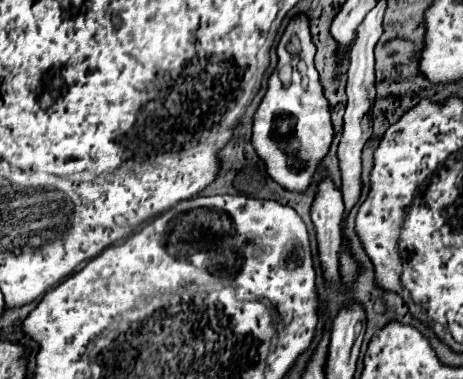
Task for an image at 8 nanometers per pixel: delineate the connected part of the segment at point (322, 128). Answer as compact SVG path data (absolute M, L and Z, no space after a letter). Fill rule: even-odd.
M296 16L290 20L278 44L278 66L268 80L268 90L254 114L252 144L266 162L268 174L286 190L304 192L312 184L312 176L320 170L328 154L334 130L324 98L318 70L314 68L316 46L310 38L308 20Z

